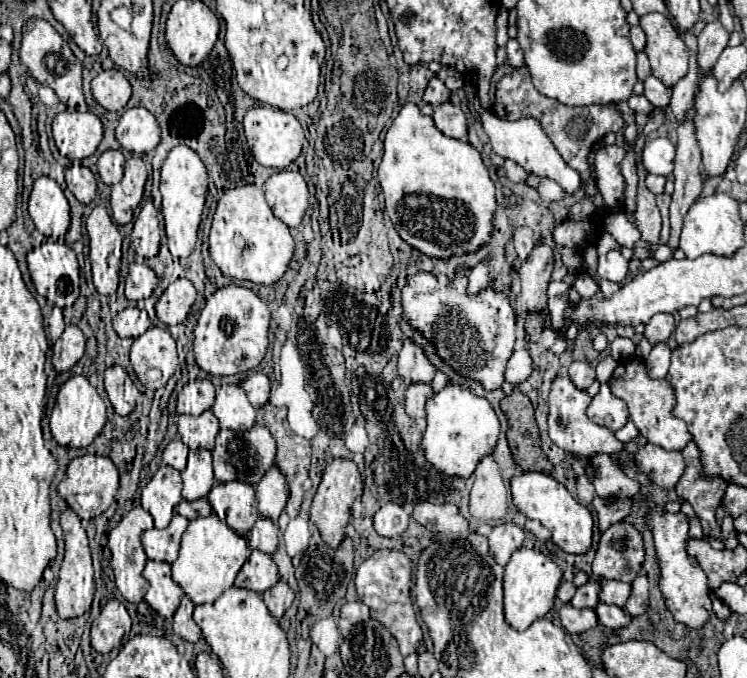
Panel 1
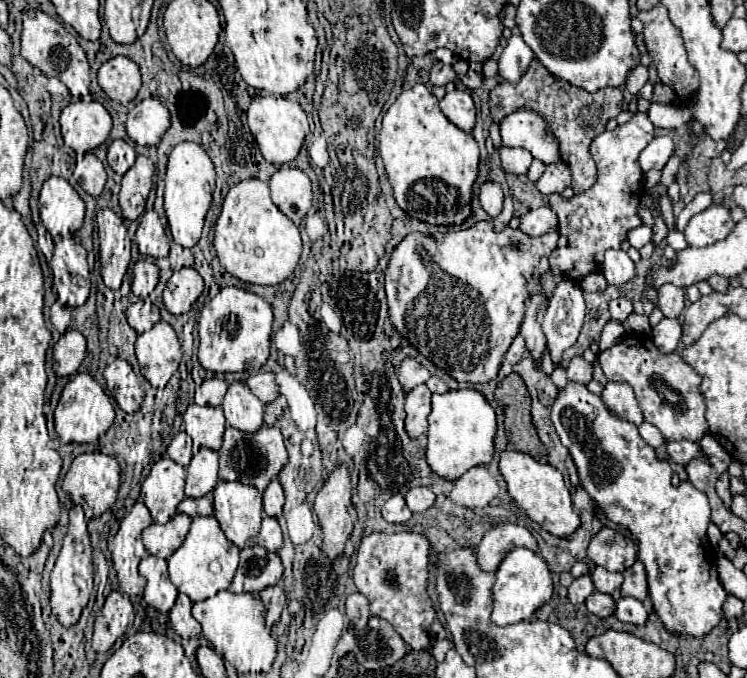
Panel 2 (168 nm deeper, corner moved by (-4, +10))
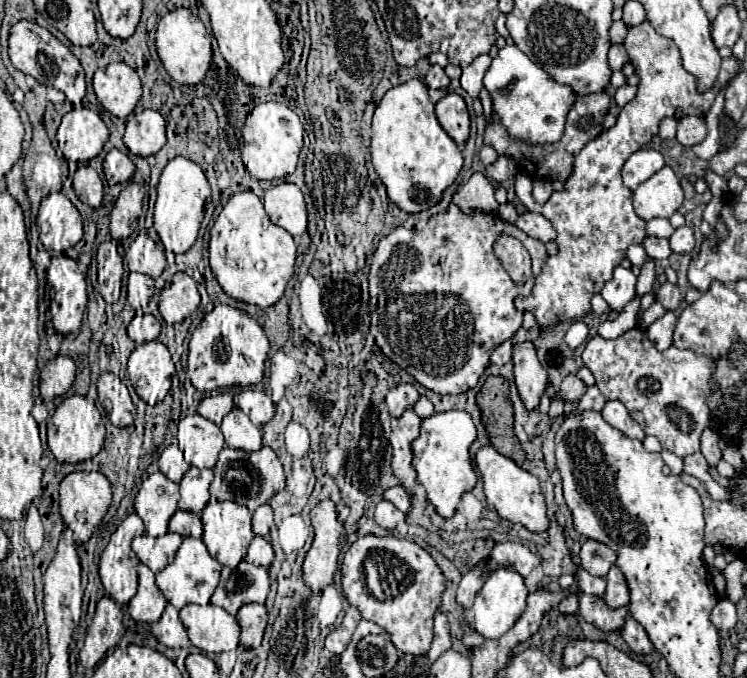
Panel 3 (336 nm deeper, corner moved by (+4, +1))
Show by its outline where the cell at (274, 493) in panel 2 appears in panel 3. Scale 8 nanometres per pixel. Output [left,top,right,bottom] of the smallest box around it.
[252,504,274,536]

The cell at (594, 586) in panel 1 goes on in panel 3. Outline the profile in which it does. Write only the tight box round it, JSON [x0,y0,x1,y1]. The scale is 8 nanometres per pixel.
[558,594,578,616]

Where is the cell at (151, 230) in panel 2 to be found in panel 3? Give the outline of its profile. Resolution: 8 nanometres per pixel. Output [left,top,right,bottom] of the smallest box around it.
[126,234,166,278]

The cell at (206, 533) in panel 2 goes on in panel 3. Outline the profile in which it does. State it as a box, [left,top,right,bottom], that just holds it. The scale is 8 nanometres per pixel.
[156,538,222,610]

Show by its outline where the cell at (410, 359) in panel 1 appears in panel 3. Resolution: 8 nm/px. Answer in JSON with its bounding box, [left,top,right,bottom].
[386,384,420,418]

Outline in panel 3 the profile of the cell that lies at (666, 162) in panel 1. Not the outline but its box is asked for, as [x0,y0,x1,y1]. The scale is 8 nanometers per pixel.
[622,150,664,190]

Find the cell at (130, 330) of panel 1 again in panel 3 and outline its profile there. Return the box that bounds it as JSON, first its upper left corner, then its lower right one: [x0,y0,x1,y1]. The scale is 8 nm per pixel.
[128,312,160,344]

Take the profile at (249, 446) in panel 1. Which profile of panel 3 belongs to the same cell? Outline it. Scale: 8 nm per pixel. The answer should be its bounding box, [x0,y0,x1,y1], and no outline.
[210,446,286,512]

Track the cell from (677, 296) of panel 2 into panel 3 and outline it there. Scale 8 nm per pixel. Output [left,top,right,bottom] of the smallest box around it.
[656,282,682,310]

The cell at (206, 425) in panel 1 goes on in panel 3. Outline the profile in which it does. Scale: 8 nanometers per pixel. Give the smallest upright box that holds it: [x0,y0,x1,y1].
[178,414,224,468]

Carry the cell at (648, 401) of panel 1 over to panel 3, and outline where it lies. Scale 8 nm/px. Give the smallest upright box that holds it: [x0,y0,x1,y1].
[582,326,718,458]

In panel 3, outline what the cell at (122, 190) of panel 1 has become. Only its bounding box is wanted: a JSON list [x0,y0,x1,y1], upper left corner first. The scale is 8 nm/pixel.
[110,182,146,242]

